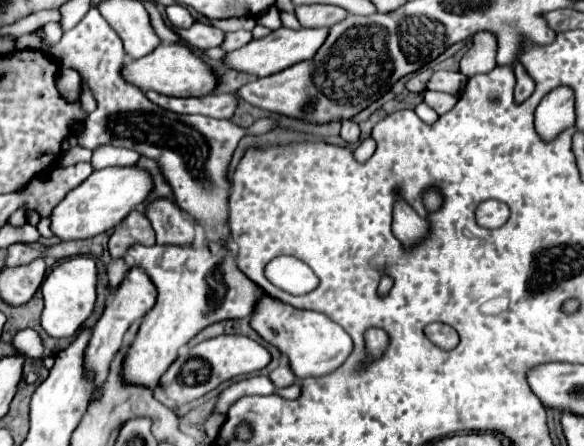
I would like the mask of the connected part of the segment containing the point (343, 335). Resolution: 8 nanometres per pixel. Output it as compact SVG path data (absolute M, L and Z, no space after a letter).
M264 295L256 305L250 325L264 341L276 345L288 355L290 367L298 379L330 375L330 371L338 369L354 349L350 335L328 317L314 311L294 309L292 305L286 305L268 295Z

